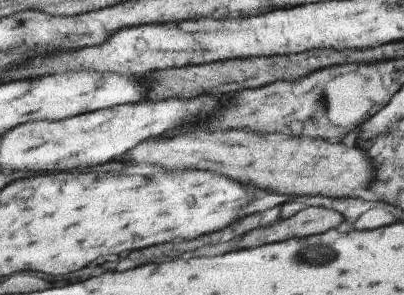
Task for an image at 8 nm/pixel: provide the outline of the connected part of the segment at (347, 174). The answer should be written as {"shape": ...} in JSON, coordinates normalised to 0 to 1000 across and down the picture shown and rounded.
{"shape":[[[562,441],[562,447],[488,447],[488,454],[458,454],[458,461],[433,461],[433,468],[394,468],[394,475],[359,475],[339,488],[319,515],[319,556],[334,563],[344,549],[394,549],[408,576],[443,576],[443,569],[493,569],[493,576],[522,576],[532,590],[552,590],[562,603],[592,610],[626,624],[636,637],[666,644],[666,651],[691,651],[691,658],[760,658],[760,664],[819,664],[819,671],[854,668],[869,644],[901,637],[911,644],[916,617],[926,607],[921,576],[921,539],[903,519],[894,522],[879,502],[854,502],[849,488],[809,488],[800,475],[770,475],[770,468],[710,468],[696,454],[621,454],[621,447],[587,447],[587,441]]]}

